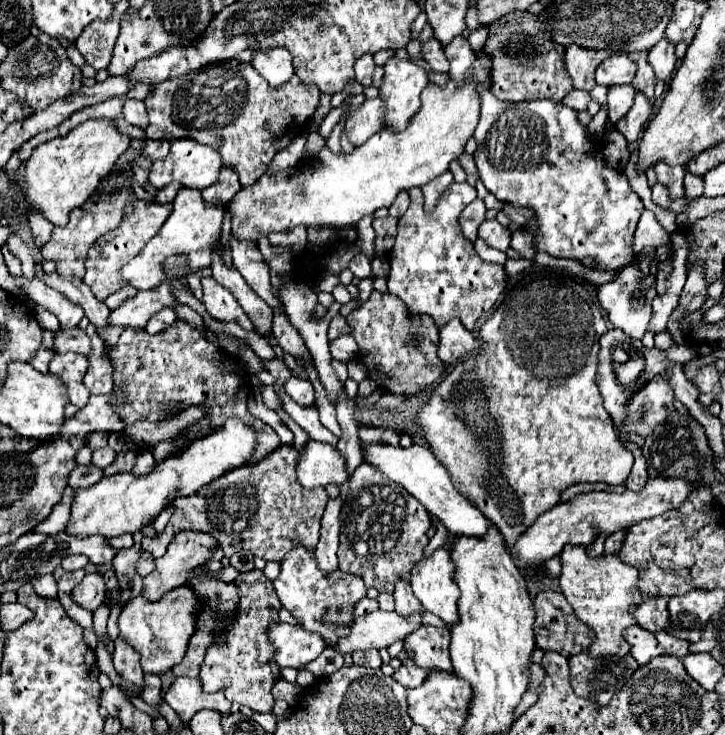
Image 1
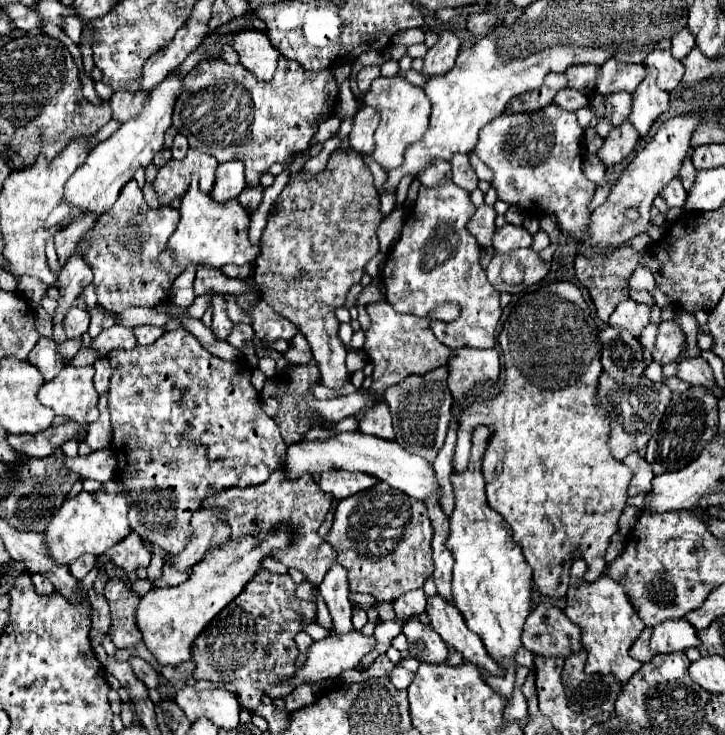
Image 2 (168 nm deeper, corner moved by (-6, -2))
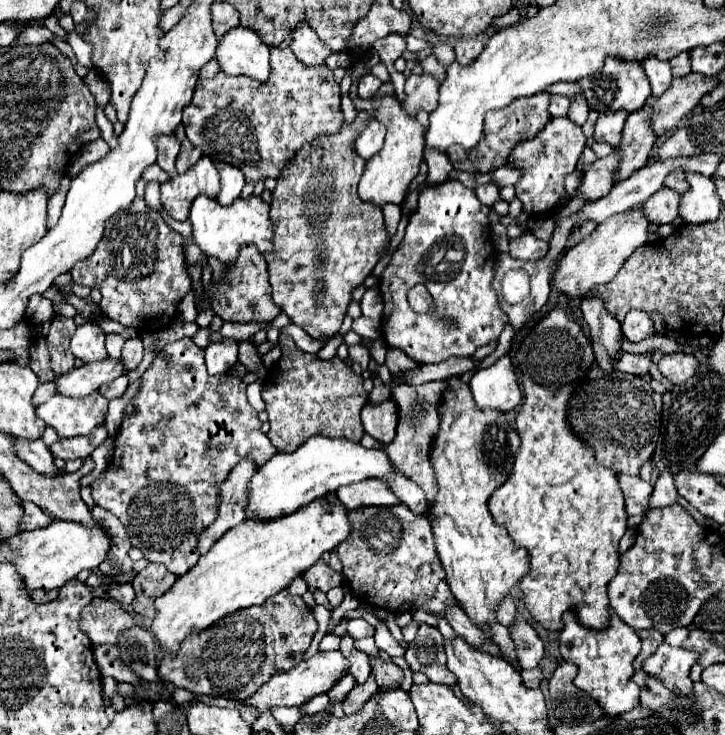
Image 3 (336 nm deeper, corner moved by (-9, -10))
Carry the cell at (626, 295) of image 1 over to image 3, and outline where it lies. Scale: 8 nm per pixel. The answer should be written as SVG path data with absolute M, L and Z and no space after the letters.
M629 311L623 321L623 333L631 343L639 343L651 335L655 335L653 319L643 311Z

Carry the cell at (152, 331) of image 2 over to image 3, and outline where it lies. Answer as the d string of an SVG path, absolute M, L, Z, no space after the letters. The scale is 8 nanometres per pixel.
M127 339L123 345L123 353L121 353L121 363L127 371L137 369L137 365L143 359L143 341L141 339Z

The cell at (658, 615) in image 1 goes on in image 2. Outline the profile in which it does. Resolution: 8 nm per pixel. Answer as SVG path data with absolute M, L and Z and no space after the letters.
M666 619L652 627L650 647L652 651L660 653L674 653L684 651L688 647L698 647L700 639L696 635L696 629L684 621L684 619Z

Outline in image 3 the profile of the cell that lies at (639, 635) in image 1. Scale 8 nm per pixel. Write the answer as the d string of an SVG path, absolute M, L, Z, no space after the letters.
M647 629L647 631L637 631L637 635L639 635L639 639L643 641L643 649L641 649L641 653L637 655L637 659L635 659L635 669L641 669L641 663L643 663L643 659L647 659L649 655L653 655L653 651L657 651L657 647L659 647L659 643L663 641L663 635L659 633L659 631L655 631L655 629Z

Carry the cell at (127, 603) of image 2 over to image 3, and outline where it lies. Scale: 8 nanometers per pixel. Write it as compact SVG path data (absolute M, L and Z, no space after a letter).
M95 597L87 607L81 611L79 627L81 631L91 639L93 645L101 643L117 643L117 637L127 627L135 625L135 619L131 613L127 613L119 603L113 599Z

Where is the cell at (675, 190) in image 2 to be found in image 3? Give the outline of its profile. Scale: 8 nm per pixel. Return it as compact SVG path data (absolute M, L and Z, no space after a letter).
M661 187L655 195L651 195L645 203L641 203L641 211L647 217L647 223L663 225L673 223L673 219L679 215L679 193L671 191L669 187Z

